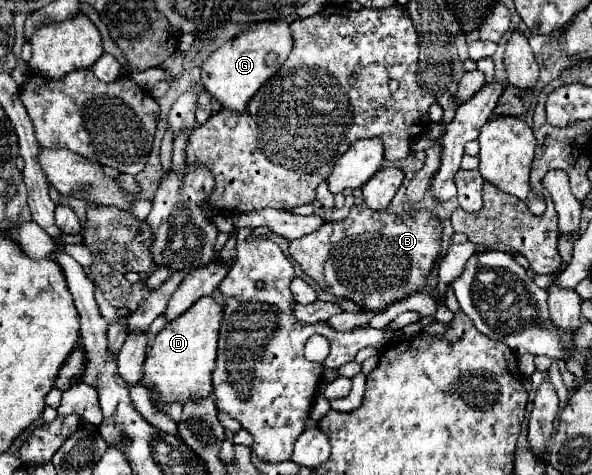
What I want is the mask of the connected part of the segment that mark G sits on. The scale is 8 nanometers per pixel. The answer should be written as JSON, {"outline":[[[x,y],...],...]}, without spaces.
{"outline":[[[255,23],[207,57],[207,61],[201,65],[201,83],[223,109],[245,113],[253,95],[263,87],[269,77],[277,73],[277,69],[281,69],[287,55],[291,53],[291,47],[293,37],[287,23]]]}

